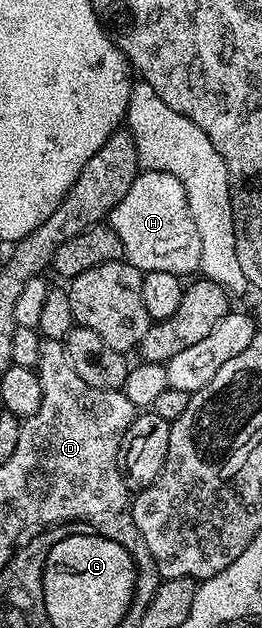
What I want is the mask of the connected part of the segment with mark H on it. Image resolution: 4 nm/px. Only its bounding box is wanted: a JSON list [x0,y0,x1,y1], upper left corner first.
[109,169,201,275]

